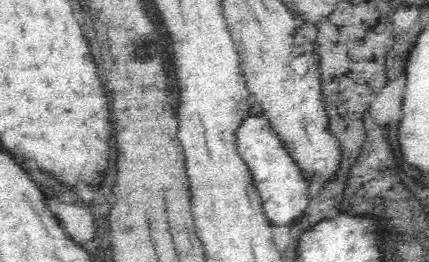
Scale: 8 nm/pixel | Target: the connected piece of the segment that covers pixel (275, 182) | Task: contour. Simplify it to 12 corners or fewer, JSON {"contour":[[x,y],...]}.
{"contour":[[264,116],[234,131],[271,226],[313,193]]}

